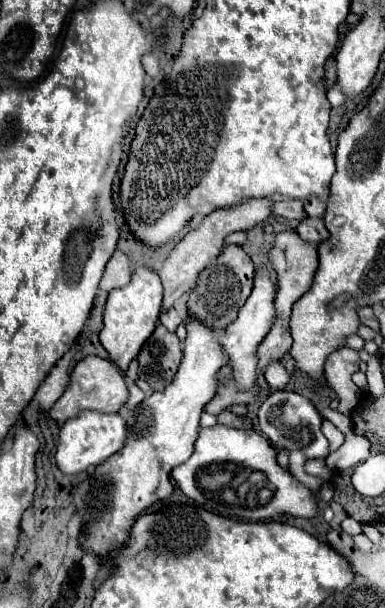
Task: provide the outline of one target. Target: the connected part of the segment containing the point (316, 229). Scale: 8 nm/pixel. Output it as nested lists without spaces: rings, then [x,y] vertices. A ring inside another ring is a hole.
[[[305,218],[299,226],[297,226],[297,234],[305,240],[305,242],[313,242],[313,244],[321,244],[325,240],[329,240],[329,232],[323,226],[321,218]]]

